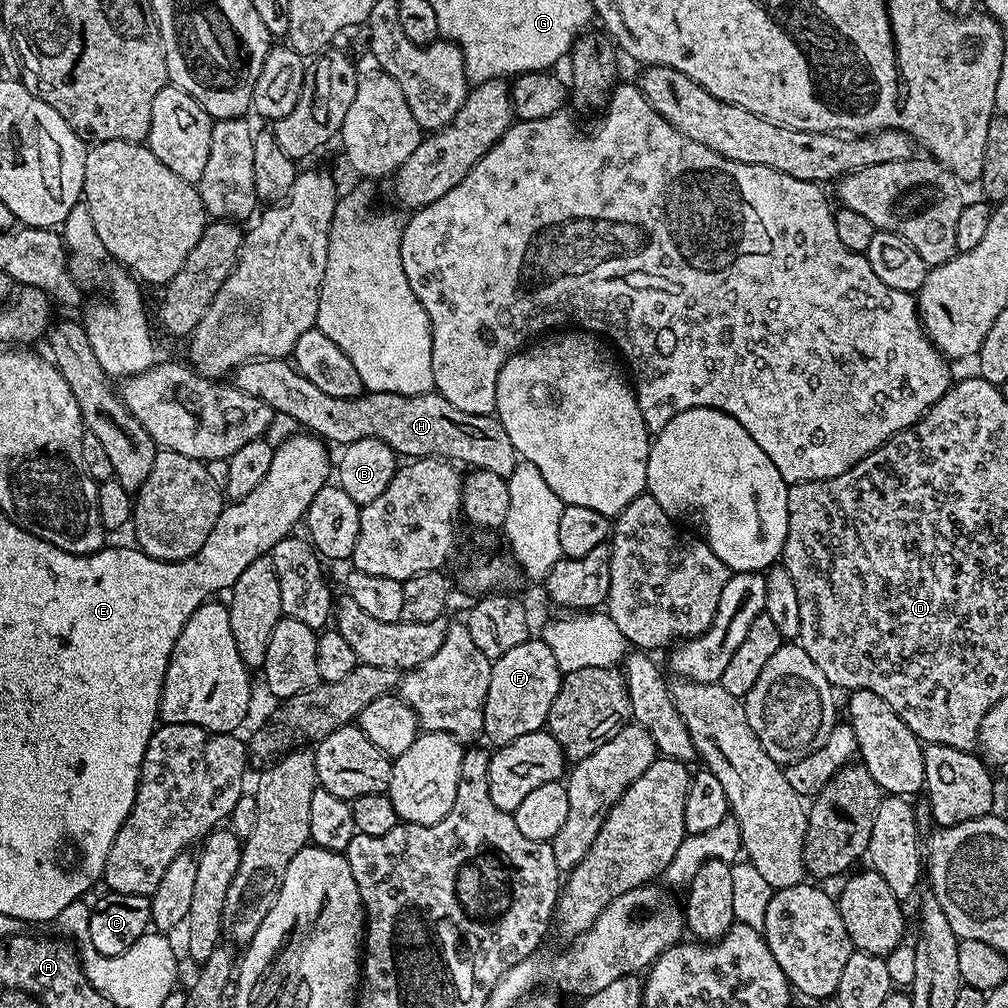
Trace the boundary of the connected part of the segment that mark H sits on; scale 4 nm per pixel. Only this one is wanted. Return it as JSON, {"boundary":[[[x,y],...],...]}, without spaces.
{"boundary":[[[284,358],[248,361],[247,364],[236,369],[234,384],[246,394],[254,394],[262,398],[262,402],[266,402],[266,406],[270,406],[273,413],[288,414],[301,429],[319,436],[321,440],[332,446],[335,444],[345,446],[362,439],[378,438],[384,440],[401,457],[408,456],[404,458],[439,458],[449,462],[459,462],[461,465],[472,464],[468,466],[473,469],[485,468],[505,478],[511,475],[518,463],[514,442],[510,442],[510,434],[506,434],[506,426],[502,426],[502,422],[497,420],[495,415],[466,414],[466,410],[458,410],[458,406],[450,406],[450,402],[446,402],[446,398],[442,398],[435,390],[417,396],[368,392],[350,398],[338,398],[318,390],[318,386],[314,386],[310,378],[306,378]]]}

